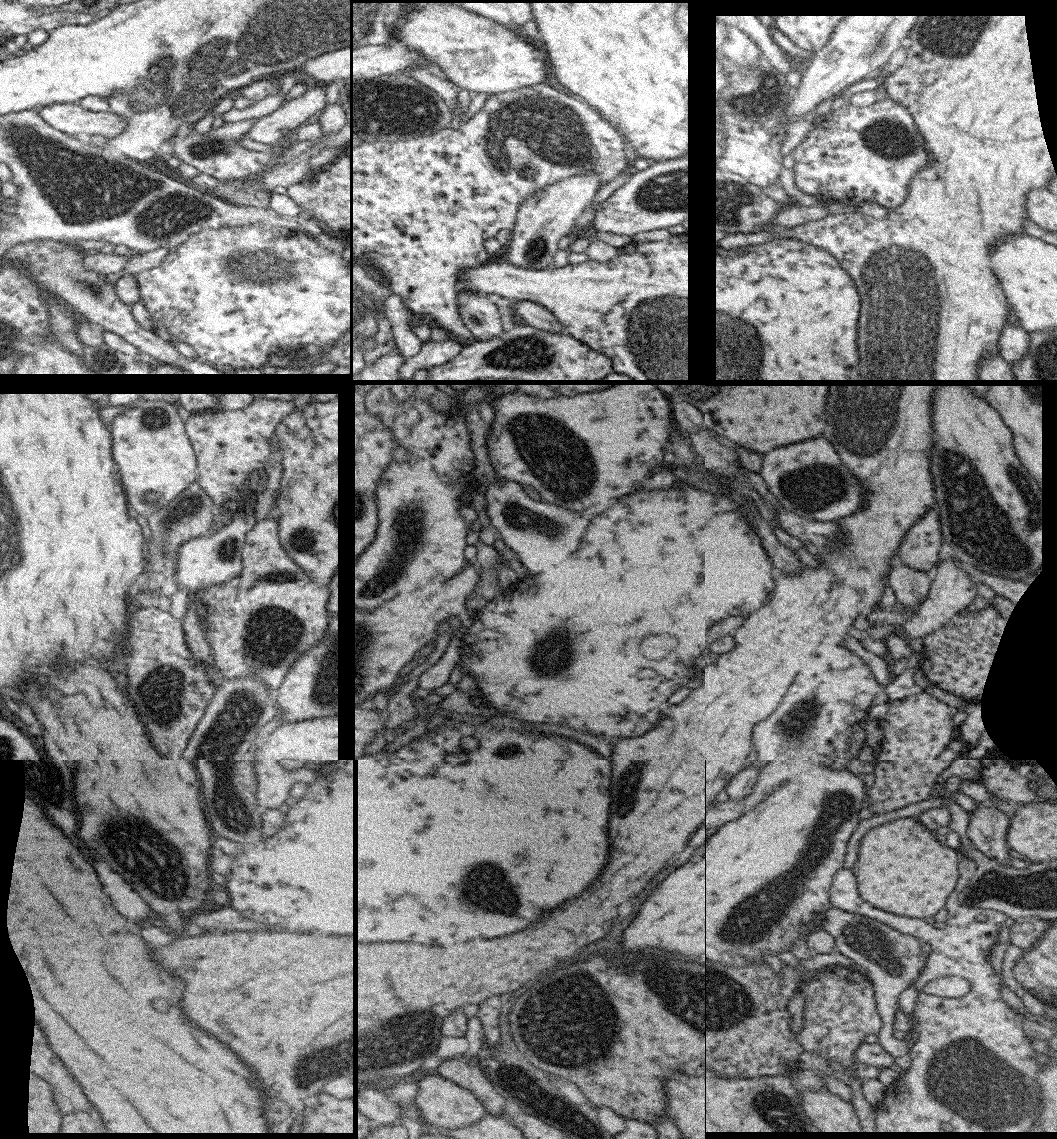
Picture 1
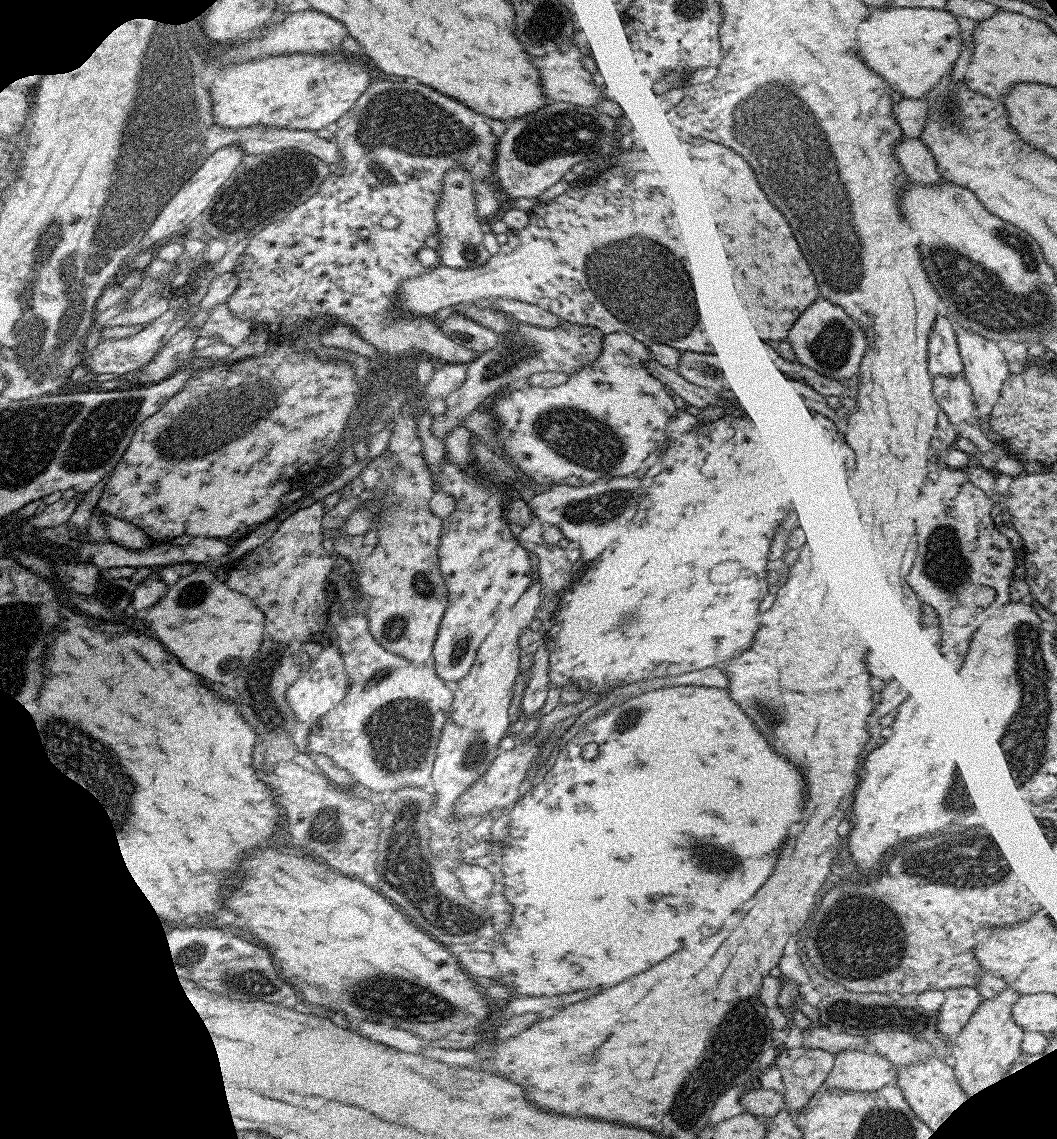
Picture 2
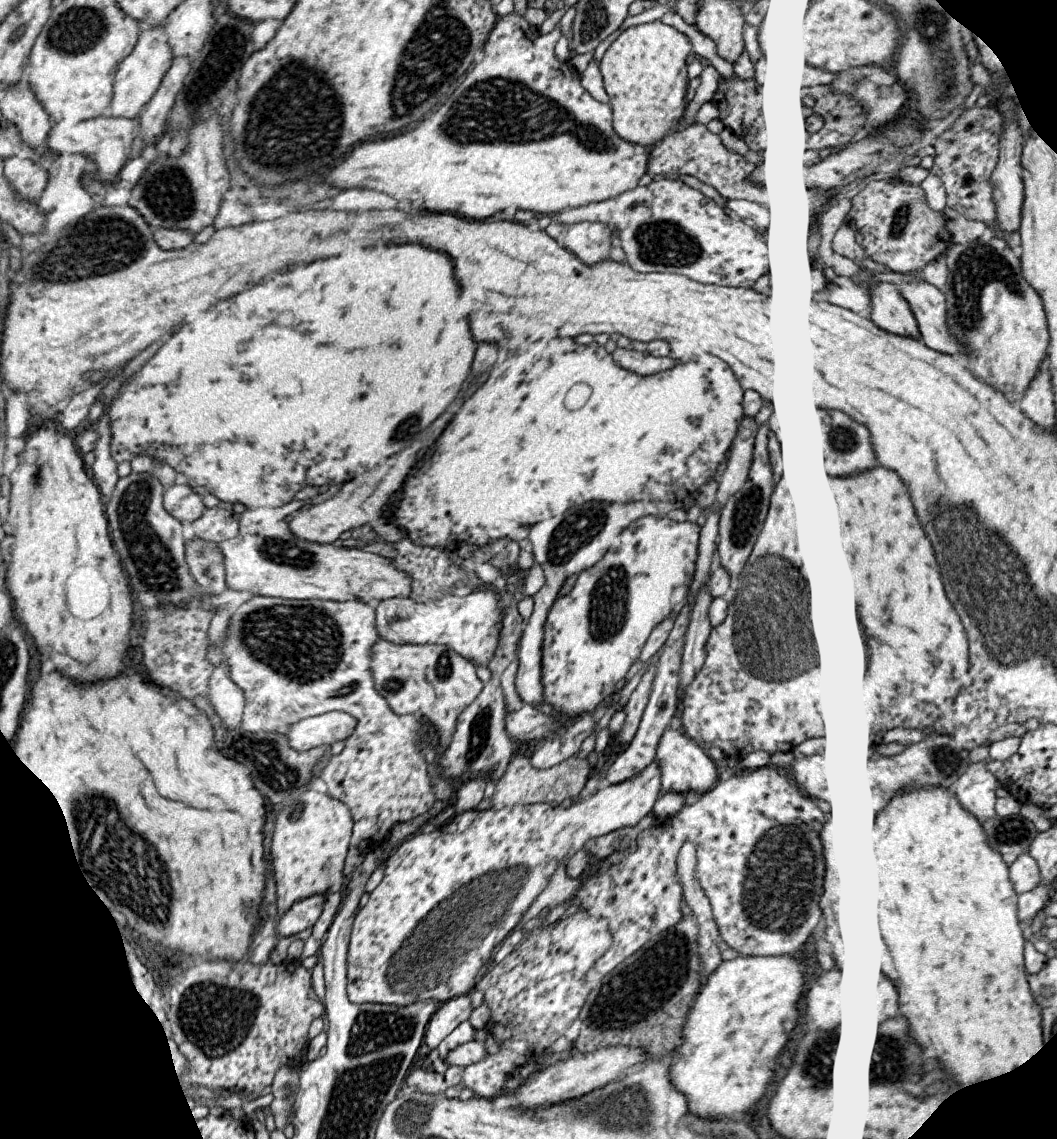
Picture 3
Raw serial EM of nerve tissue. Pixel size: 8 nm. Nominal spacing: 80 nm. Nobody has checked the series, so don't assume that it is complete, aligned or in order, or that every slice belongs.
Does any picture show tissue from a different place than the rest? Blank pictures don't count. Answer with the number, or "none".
none

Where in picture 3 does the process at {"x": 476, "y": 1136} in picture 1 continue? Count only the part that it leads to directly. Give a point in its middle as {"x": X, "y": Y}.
{"x": 138, "y": 74}

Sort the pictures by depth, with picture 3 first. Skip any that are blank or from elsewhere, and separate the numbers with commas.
3, 2, 1

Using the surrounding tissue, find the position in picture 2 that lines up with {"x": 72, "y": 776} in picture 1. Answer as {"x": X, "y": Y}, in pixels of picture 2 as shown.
{"x": 271, "y": 963}

